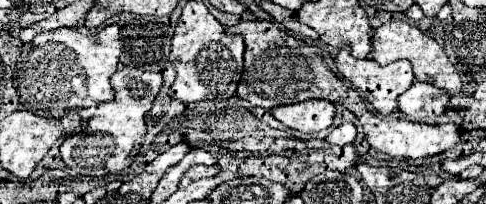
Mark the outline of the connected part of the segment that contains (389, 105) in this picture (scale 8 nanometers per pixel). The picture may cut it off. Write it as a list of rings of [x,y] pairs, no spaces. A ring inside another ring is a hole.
[[[348,47],[340,49],[340,53],[336,57],[336,67],[338,67],[338,73],[344,79],[348,79],[356,89],[360,89],[360,93],[370,101],[370,105],[382,115],[388,115],[388,113],[392,113],[396,109],[398,95],[402,95],[414,81],[414,73],[412,73],[412,67],[410,67],[408,61],[400,59],[400,61],[394,61],[394,63],[382,67],[372,59],[364,59],[364,61],[354,59],[352,53],[348,51]]]

